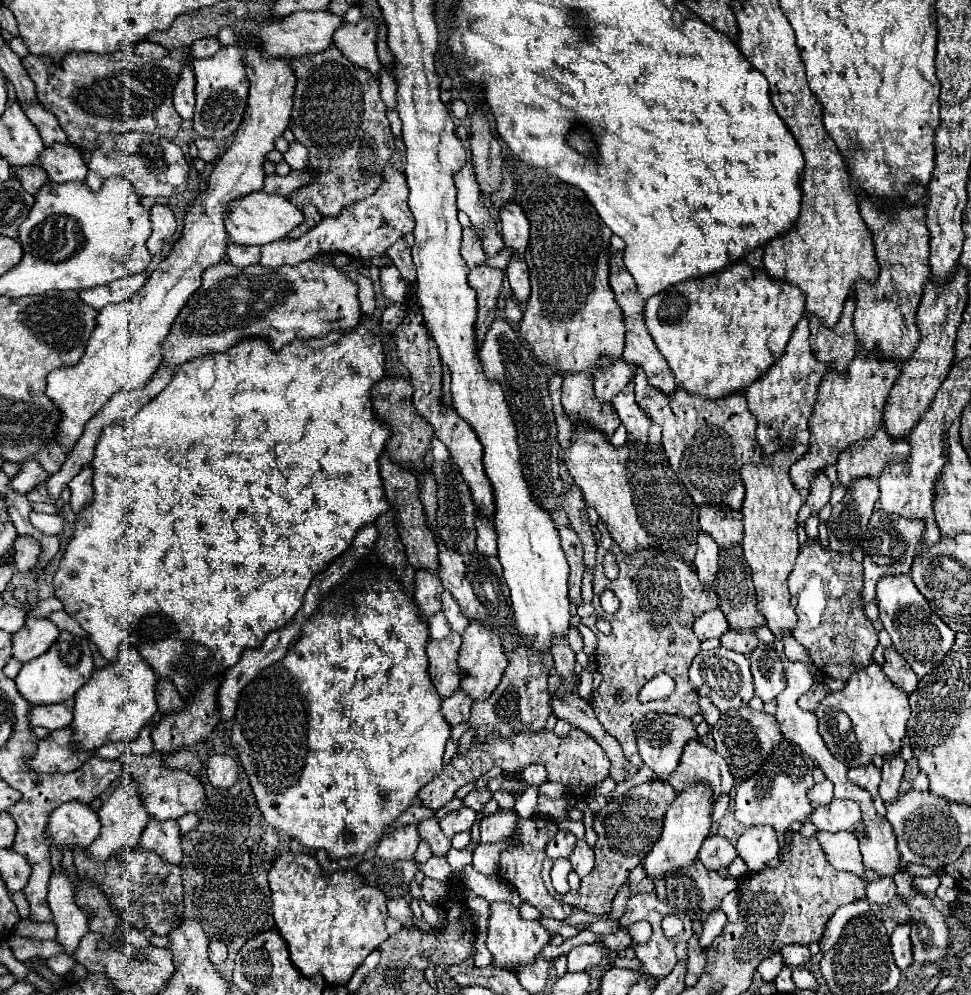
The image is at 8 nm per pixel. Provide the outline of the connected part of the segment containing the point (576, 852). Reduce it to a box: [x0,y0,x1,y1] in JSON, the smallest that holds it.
[569,839,595,877]

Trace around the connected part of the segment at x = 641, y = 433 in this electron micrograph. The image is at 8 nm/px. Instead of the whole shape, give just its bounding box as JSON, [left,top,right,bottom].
[613,383,661,443]

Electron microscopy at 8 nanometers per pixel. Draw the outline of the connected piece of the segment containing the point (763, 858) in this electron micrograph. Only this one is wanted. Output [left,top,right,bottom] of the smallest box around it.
[735,827,779,873]

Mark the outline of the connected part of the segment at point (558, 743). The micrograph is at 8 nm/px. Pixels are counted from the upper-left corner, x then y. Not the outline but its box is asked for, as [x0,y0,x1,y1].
[417,729,609,811]

